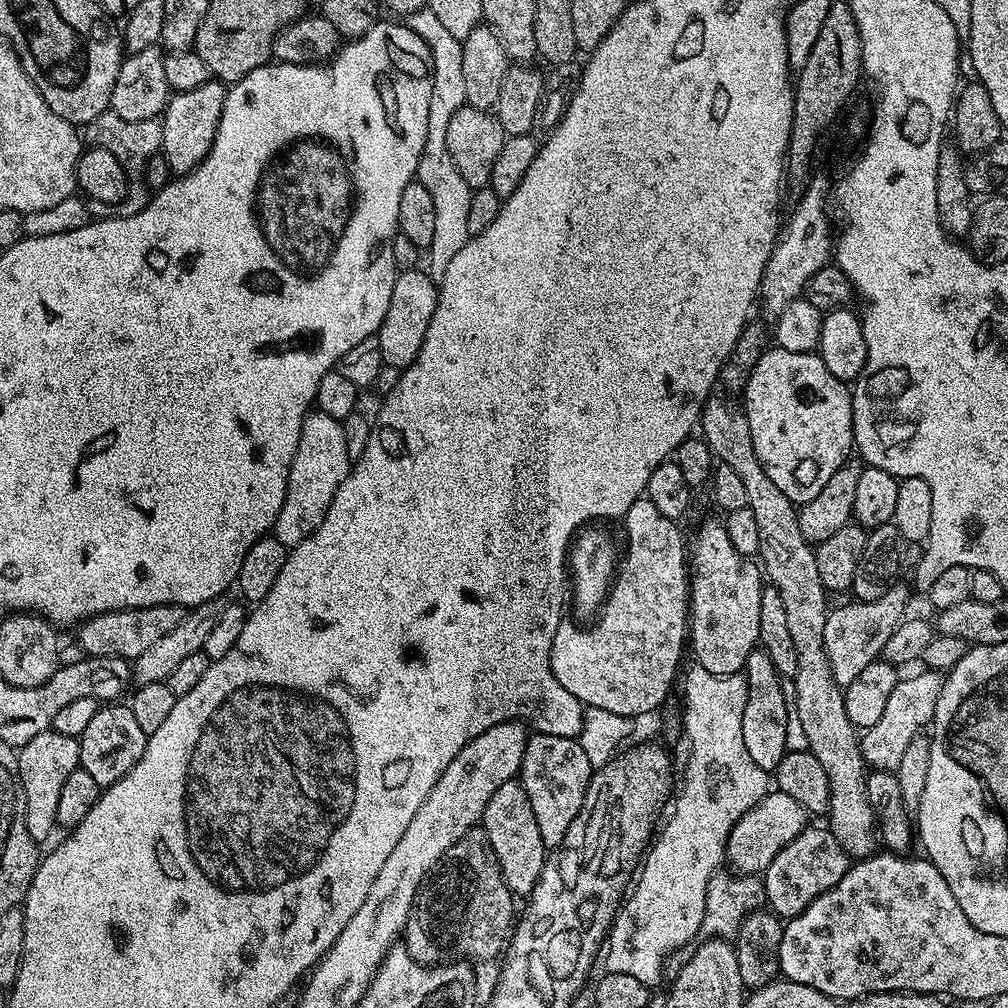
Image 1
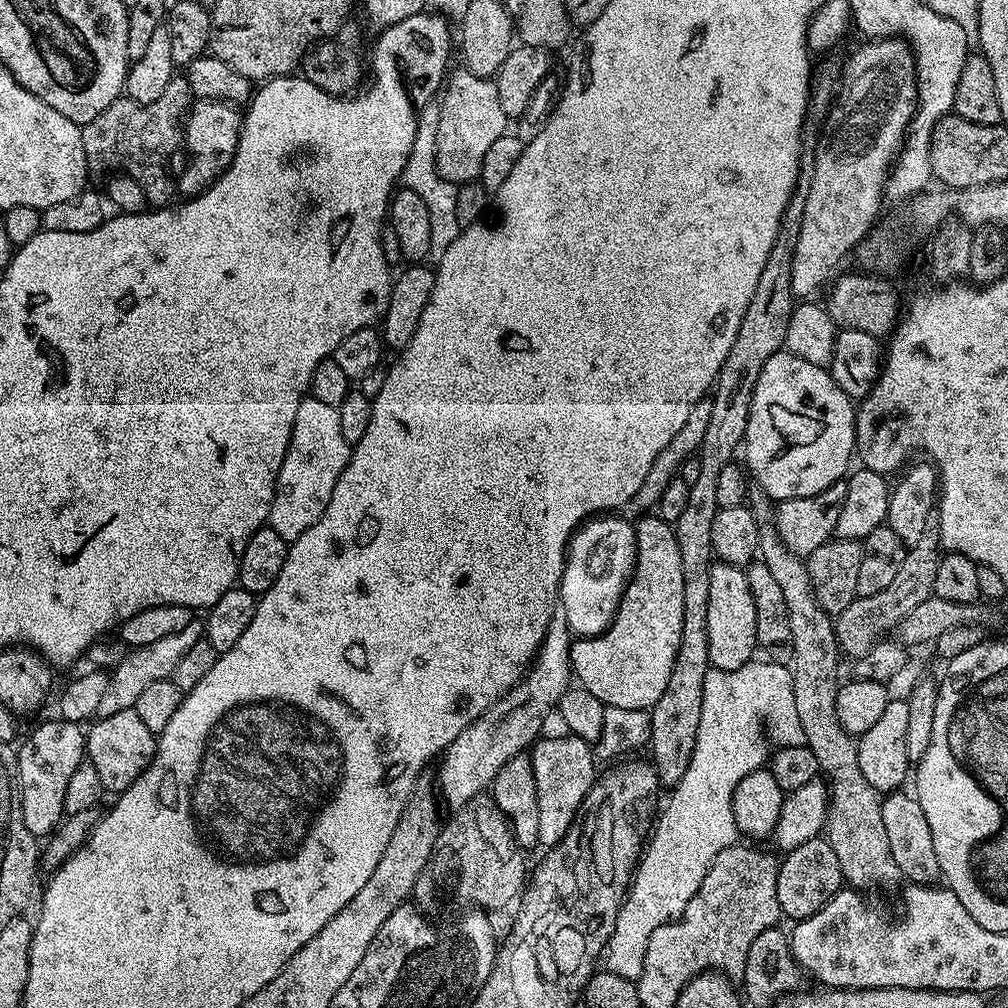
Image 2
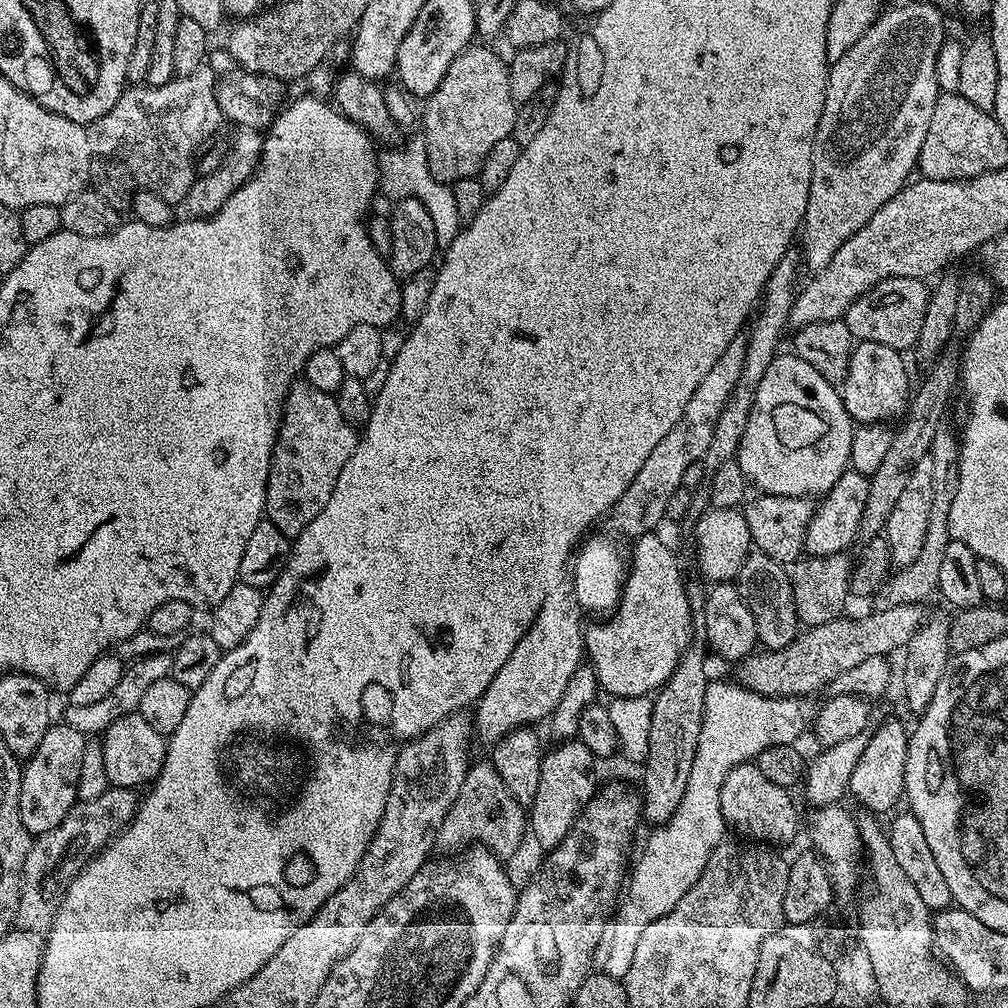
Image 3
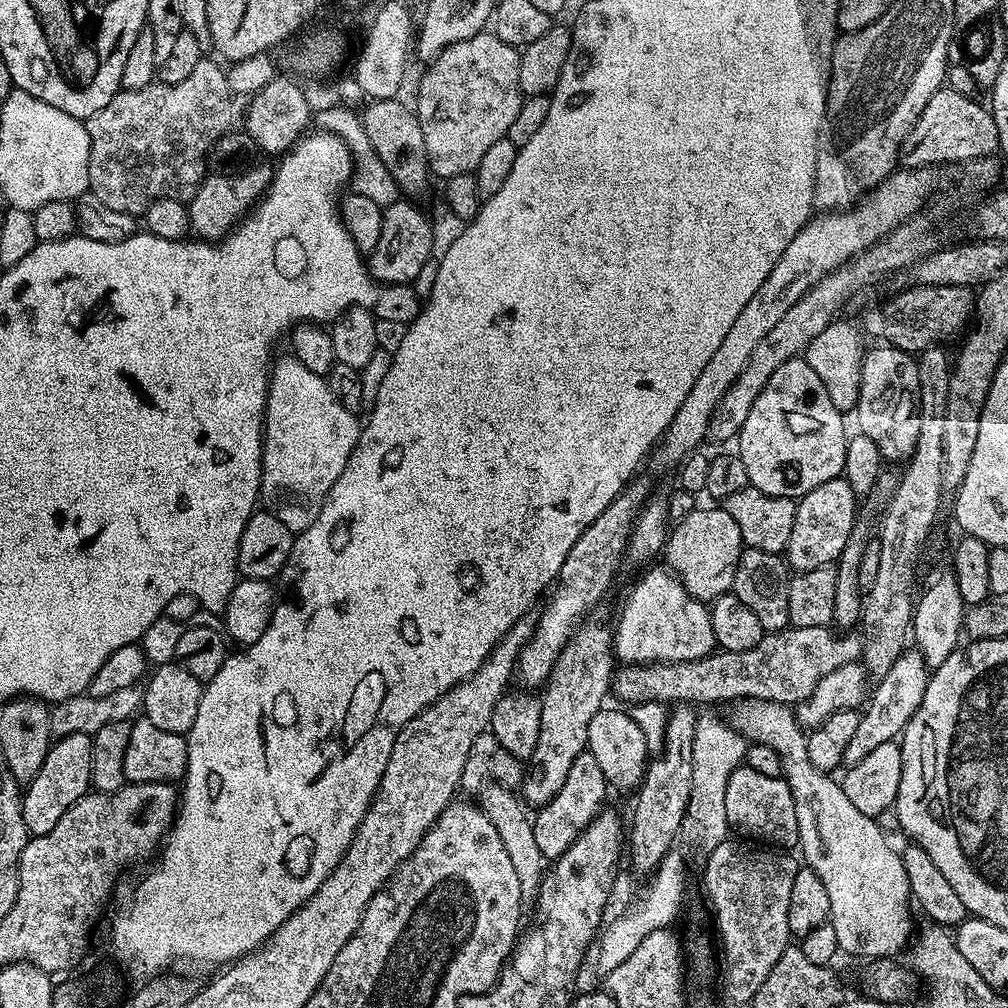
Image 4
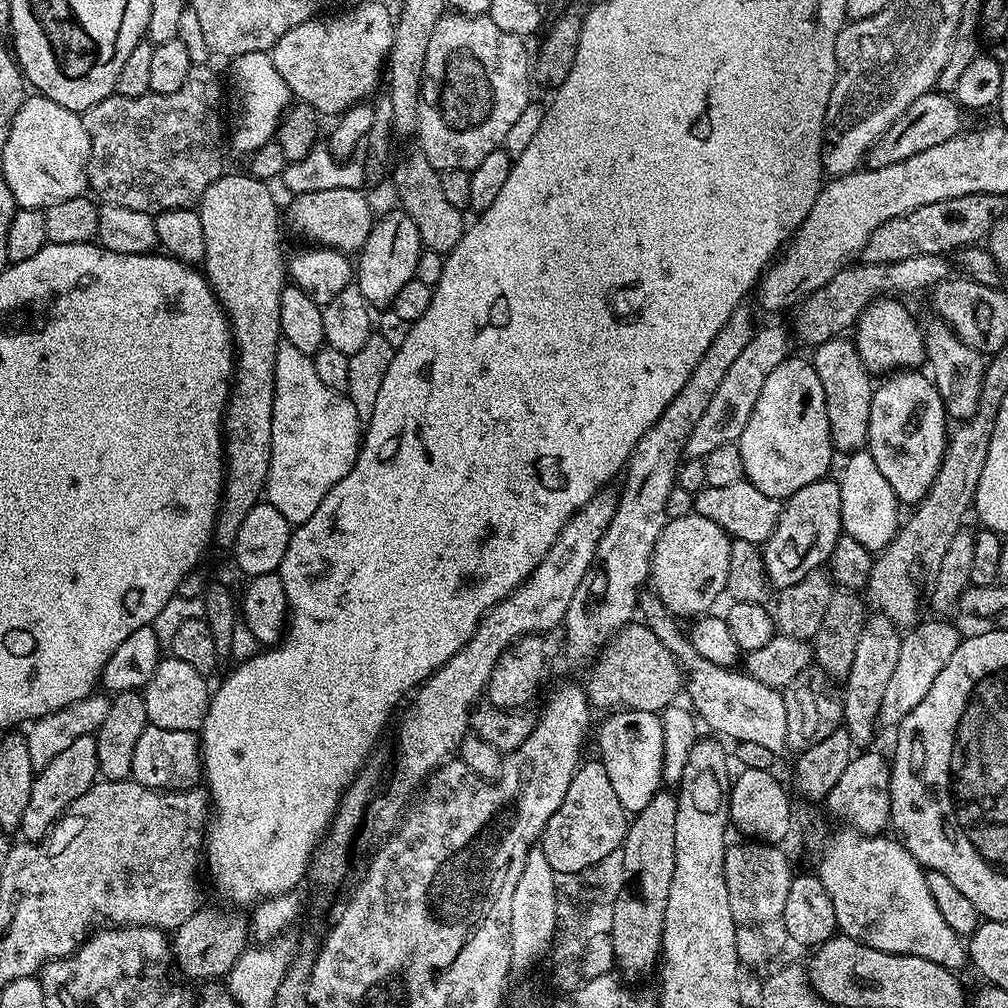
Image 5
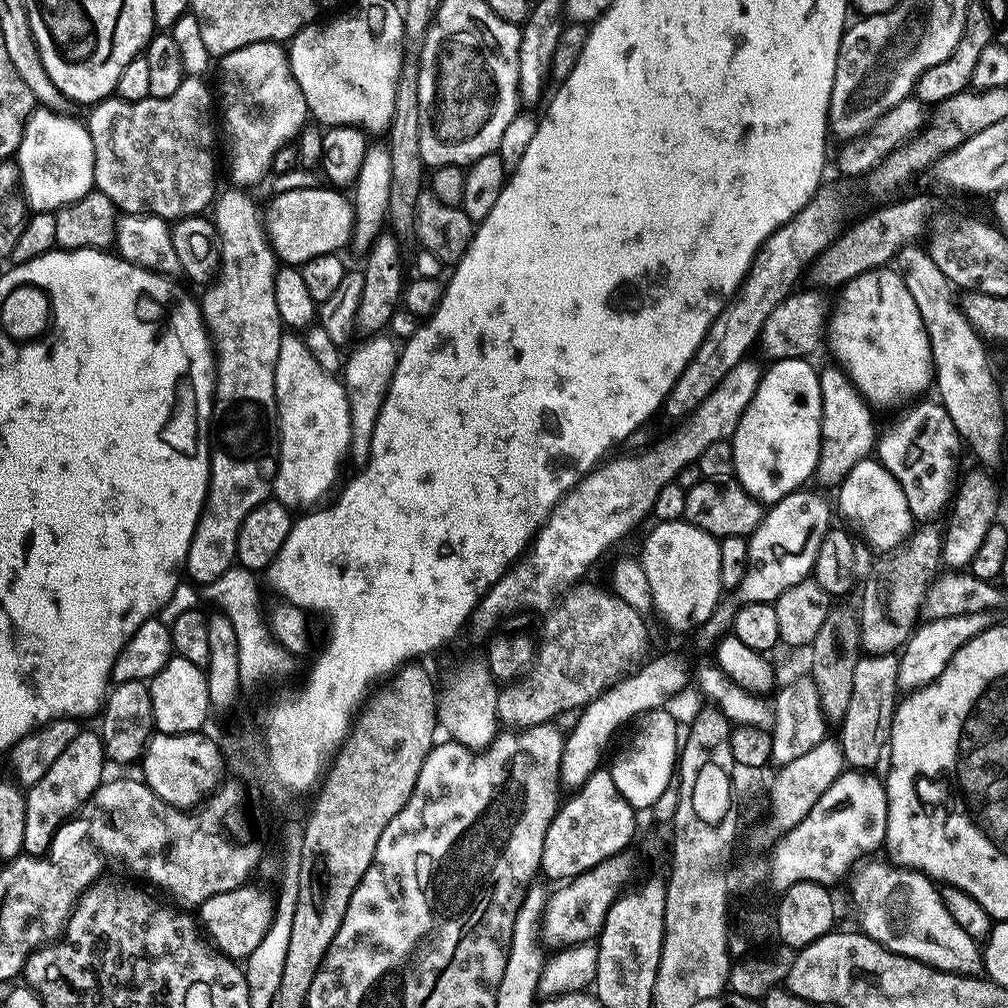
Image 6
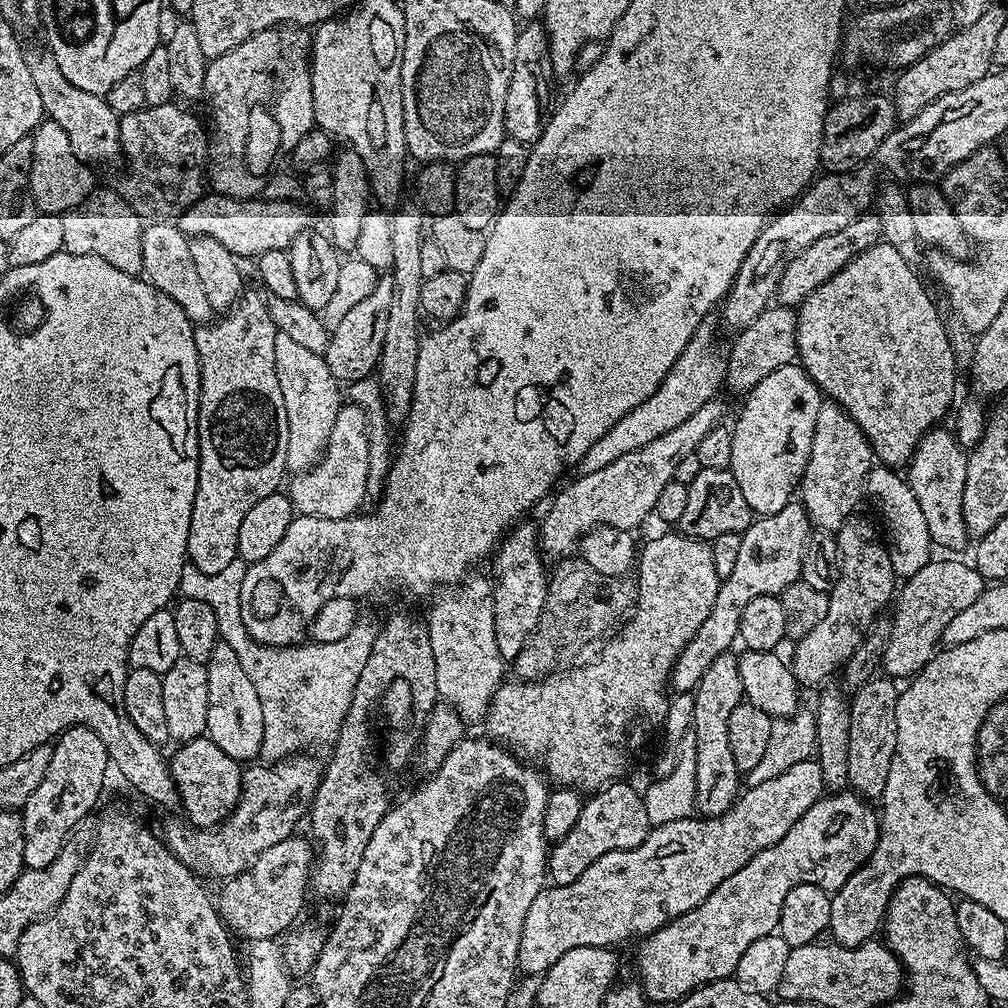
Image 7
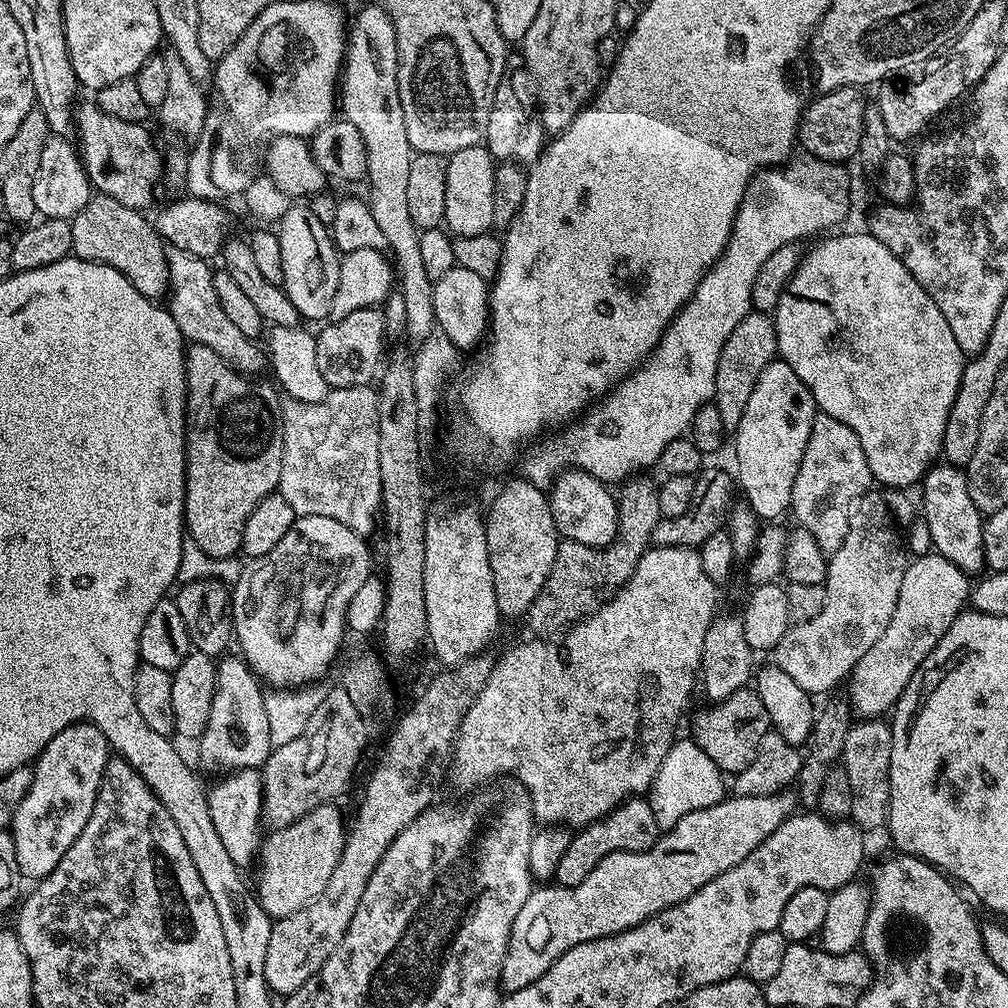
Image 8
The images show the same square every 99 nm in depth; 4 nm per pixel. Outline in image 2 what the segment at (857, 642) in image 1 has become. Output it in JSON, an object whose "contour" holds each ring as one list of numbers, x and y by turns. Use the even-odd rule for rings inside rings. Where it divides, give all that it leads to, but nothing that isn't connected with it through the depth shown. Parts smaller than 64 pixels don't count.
{"contour":[[933,511,929,518,926,518,925,532,905,551,901,569,897,571,897,576,893,577,889,586,877,594,857,597,846,610,835,617,836,641,847,657,848,655,852,656,851,658,864,656,879,637,889,633,886,631,890,629,893,631,918,607,919,603,932,596,941,555,940,515,937,511]]}

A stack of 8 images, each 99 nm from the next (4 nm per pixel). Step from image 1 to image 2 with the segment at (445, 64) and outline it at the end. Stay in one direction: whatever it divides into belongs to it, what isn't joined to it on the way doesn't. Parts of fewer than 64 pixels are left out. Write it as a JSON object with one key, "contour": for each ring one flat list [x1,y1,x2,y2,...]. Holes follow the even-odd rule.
{"contour":[[428,102,423,105,418,116,418,130,414,134,414,146,408,155,402,177,403,187,414,190,414,194,418,194,418,198,422,198,422,202,426,202,426,210,430,214,430,246,432,247,430,256,436,262,439,262,442,254,446,254,446,246,450,246,450,242,454,242,454,238,458,238,458,234,462,230,458,222,457,185,451,184,446,178,442,178,436,165,439,117,439,103]]}

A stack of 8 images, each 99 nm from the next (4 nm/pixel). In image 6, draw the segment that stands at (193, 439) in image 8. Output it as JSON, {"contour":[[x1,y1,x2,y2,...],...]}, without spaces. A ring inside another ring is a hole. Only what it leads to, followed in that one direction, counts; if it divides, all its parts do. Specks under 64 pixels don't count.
{"contour":[[232,190,236,192,221,191,214,201,216,216,214,223,216,233,220,236,220,271,215,277,214,283,207,289,208,293,204,297,199,297,200,314,204,317,204,327,208,329,211,343,214,345,214,391,212,394,212,419,210,421,210,478,208,479,208,496,204,499,204,509,198,518,198,526,194,530,194,538,190,538,190,550,184,563,186,576,192,580,197,580,200,586,215,582,223,575,228,568,237,563,236,547,238,546,238,530,242,530,242,522,246,522,246,514,263,504,265,500,273,495,272,479,276,477,276,466,280,463,280,419,276,409,276,391,274,390,274,370,278,362,278,346,281,336,285,335,286,329,280,323,278,305,274,302,274,278,278,261,276,253,272,251,267,233,264,231,261,209,256,209,254,201,248,197,249,193,244,190]]}

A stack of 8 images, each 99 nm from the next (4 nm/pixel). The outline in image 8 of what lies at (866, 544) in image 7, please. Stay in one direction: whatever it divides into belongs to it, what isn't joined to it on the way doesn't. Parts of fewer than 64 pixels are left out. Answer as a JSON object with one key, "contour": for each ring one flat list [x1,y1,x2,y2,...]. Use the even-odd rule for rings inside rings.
{"contour":[[870,490,862,494,862,498,854,501,854,506,850,510,850,530,846,534,846,542,842,542,842,546,838,546,838,550,831,553,828,562,828,579,823,583,826,590,826,604,814,618,810,618,810,622,792,624,782,642,778,642,774,650,775,664,786,670,786,674,790,674,790,678,794,678,794,682,798,682,802,690,810,694,817,694,816,692,828,694,839,689,836,687,839,686,840,680,844,682,849,679,856,664,866,654,866,650,878,641,883,630,894,618,898,592,910,560,909,557,904,557,906,548,902,543,901,533,899,536,892,529,892,524,894,525,893,514,880,492,878,494,876,490]]}

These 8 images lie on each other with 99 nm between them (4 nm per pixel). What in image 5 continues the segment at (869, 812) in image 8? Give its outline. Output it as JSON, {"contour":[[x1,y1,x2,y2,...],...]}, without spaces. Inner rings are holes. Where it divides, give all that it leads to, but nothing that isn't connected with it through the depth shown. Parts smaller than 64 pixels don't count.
{"contour":[[872,614,865,619,862,638,858,638,858,651,854,653,854,666,850,666,850,674,842,684,844,701,842,727,852,736,853,745,871,745,868,743,876,736,876,728,878,729,880,724,882,698,890,677,894,675,894,665,898,662,901,639,901,633,896,625,889,624,883,616]]}

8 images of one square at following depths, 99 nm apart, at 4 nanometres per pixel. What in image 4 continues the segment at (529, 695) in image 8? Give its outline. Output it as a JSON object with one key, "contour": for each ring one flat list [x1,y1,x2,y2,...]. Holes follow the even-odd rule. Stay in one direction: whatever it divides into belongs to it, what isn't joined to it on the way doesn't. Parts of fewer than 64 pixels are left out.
{"contour":[[698,506,686,518,675,521,668,533,663,555,668,556,667,567,678,577,682,586,696,600,711,602,719,596,731,593,734,570,738,570,738,558,746,547,738,522,722,506,704,508]]}

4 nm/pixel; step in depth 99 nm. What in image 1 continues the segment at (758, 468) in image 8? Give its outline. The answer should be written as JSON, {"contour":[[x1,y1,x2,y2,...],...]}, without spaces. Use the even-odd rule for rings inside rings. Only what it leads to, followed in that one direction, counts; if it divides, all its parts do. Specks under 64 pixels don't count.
{"contour":[[775,346,769,347,758,358,758,362,752,367,752,371,748,373,748,381,742,393,742,407,744,416,750,426,750,438,754,442,754,454,758,454,758,462,762,462,762,470,766,470,766,474,770,474,774,486,778,486,778,490,782,490,782,494,786,494,786,498,790,498,793,504,797,506,818,498,818,494,822,494,826,482,830,482,830,478,845,464,853,451,852,393,845,381,834,378,834,374,830,374,830,370,826,370,826,362,822,362,822,358,816,352,791,352]]}

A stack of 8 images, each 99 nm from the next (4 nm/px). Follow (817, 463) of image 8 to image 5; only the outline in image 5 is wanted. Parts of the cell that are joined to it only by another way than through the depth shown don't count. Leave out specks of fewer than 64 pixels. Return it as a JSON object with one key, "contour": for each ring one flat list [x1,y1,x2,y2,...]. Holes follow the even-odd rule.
{"contour":[[839,335,833,340,827,340,815,345,813,356,810,356,812,369,818,374,818,382,822,382,822,394,826,394,826,414,830,422,830,438,833,449,837,453,851,454,859,452,867,445,868,427,870,426,870,402,874,391,874,380,868,371,868,367,862,362,855,343,851,339]]}

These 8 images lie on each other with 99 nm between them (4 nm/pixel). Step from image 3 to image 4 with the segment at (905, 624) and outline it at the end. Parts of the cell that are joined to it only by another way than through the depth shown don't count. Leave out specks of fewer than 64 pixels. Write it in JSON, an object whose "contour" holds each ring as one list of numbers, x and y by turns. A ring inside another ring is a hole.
{"contour":[[789,626,781,632,765,634,762,642,750,650,717,650,700,660,677,664,629,664,615,673,611,691,628,706,642,703,675,706,683,702,716,706,712,704,723,700,766,700,795,706,806,699,826,674,838,670,838,666,857,663,863,654,864,637,859,631,841,634,831,627]]}

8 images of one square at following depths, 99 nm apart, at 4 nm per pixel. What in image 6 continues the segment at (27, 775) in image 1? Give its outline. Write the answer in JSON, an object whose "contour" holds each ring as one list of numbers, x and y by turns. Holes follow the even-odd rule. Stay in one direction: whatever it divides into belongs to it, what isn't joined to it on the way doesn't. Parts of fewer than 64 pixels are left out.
{"contour":[[81,730,74,742,62,750,62,755,50,765,50,770,42,774,42,779,26,792,26,838,24,852,30,856,43,856,54,842,54,834,59,828,79,813,105,779,104,742,99,731]]}

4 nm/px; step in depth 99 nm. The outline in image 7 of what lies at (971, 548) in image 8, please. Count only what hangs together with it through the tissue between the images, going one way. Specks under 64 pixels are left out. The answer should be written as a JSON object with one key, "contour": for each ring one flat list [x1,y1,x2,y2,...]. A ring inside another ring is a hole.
{"contour":[[937,426,918,442,912,459,906,465,906,479,926,518,933,545,960,548,970,540,966,520,962,518,962,490,966,482,968,458,955,435,944,426]]}

